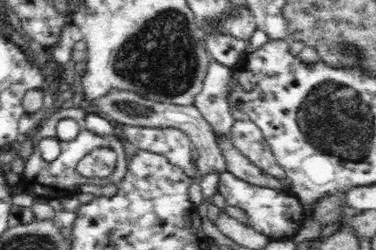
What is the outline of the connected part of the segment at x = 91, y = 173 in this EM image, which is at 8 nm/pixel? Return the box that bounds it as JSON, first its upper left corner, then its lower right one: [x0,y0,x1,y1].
[76,148,118,179]

